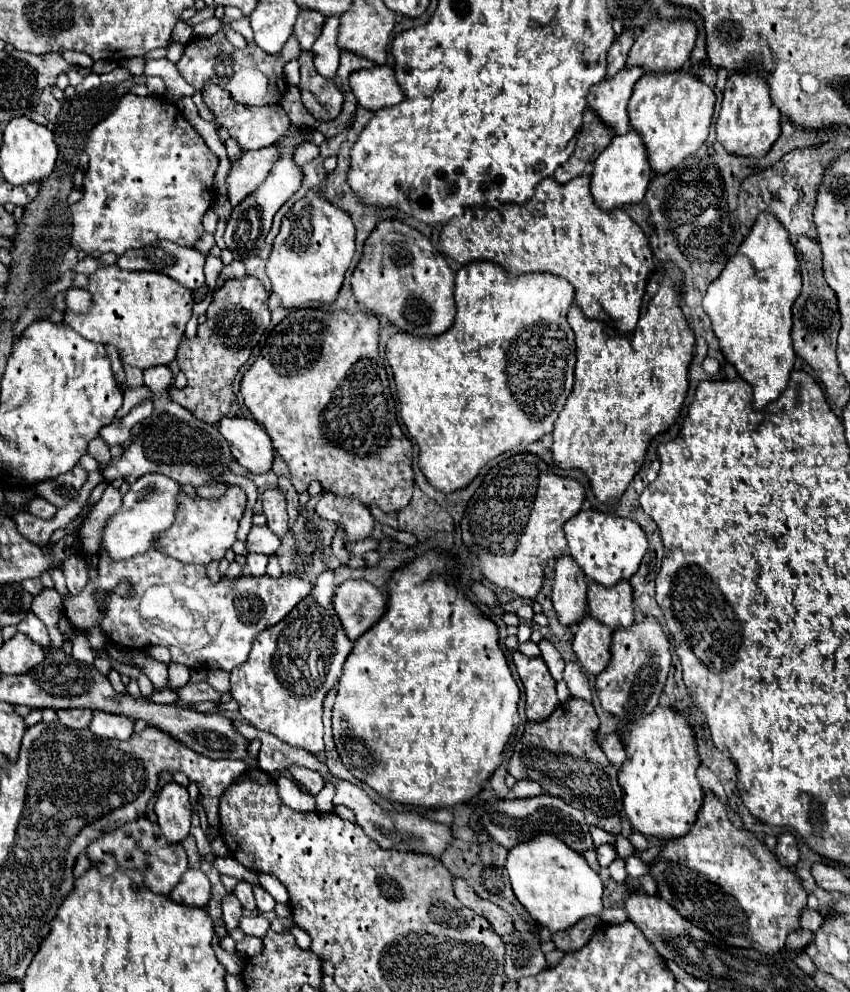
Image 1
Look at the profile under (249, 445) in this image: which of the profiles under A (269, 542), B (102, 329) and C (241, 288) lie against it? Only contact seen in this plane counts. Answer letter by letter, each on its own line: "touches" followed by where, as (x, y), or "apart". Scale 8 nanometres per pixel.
A: apart
B: apart
C: touches (225, 417)

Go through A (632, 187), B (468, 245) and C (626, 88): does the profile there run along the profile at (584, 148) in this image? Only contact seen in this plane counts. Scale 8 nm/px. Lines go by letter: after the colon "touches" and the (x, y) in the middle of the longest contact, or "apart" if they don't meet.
A: touches (598, 155)
B: touches (569, 179)
C: touches (600, 120)

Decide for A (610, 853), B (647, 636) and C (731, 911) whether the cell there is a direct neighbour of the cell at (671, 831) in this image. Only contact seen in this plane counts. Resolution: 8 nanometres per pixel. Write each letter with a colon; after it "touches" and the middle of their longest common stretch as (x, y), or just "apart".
A: apart
B: touches (647, 715)
C: touches (692, 826)

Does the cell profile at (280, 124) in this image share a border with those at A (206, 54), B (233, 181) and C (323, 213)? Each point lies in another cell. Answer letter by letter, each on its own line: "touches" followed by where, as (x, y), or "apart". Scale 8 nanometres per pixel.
A: touches (232, 97)
B: touches (260, 148)
C: apart

